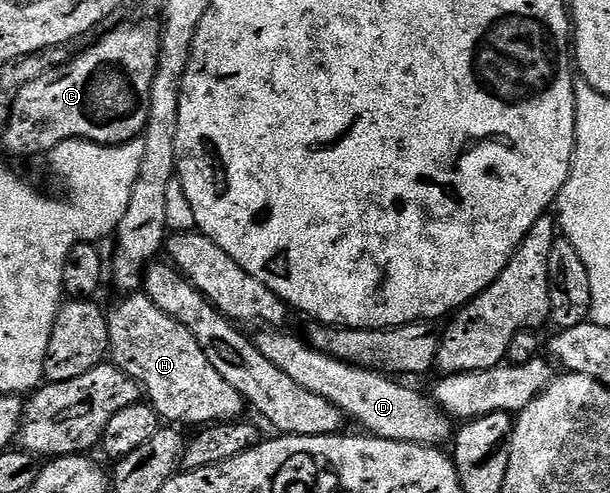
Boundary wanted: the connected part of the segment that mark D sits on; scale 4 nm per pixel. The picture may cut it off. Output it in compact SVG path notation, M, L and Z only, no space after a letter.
M262 327L257 330L258 334L253 334L252 340L254 346L260 351L260 355L264 355L264 359L268 359L268 363L276 363L276 367L280 367L280 371L284 371L284 375L288 375L288 379L295 380L300 383L300 387L304 387L306 391L313 391L316 395L324 395L324 399L328 399L328 403L332 403L336 407L340 407L340 411L347 418L350 417L354 421L359 421L363 425L367 434L375 437L383 437L389 441L407 441L408 443L416 443L417 445L433 445L442 447L453 438L456 432L455 422L448 416L444 410L439 407L433 399L433 396L417 393L414 389L409 389L406 385L401 385L401 380L395 379L393 376L387 375L381 371L373 369L361 369L359 365L350 365L347 361L341 361L335 357L329 357L326 353L315 349L313 345L302 341L298 337L293 337L287 330L282 327Z

